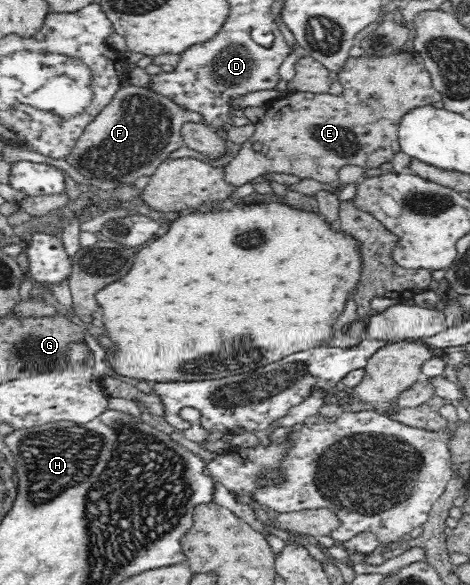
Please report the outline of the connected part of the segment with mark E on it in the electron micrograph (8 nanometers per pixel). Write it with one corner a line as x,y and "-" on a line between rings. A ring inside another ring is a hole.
402,52
376,59
349,57
340,71
341,93
292,92
286,97
268,103
265,117
256,123
255,133
246,140
238,153
223,167
223,181
231,187
241,187
267,172
287,173
299,179
311,178
317,183
329,185
331,191
343,189
339,171
343,165
359,165
373,168
391,161
400,151
398,121
405,110
413,106
431,105
441,100
441,94
433,87
430,73
417,54
-
262,143
262,150
255,151
251,144

